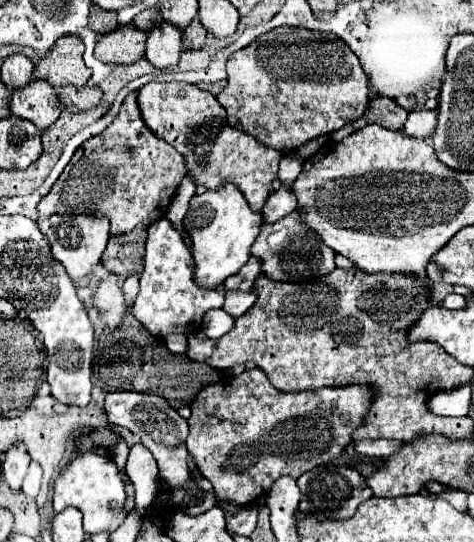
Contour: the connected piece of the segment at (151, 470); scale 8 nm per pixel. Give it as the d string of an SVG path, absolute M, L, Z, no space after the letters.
M140 442L130 448L126 474L136 488L136 510L140 512L140 516L144 516L144 512L148 512L152 504L152 498L158 492L160 478L154 456Z

